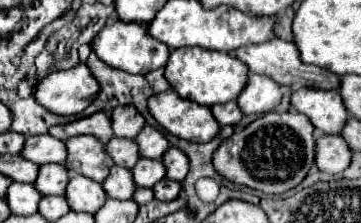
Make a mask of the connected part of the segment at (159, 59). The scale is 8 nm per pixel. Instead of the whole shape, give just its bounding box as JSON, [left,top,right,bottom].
[91,22,169,74]

